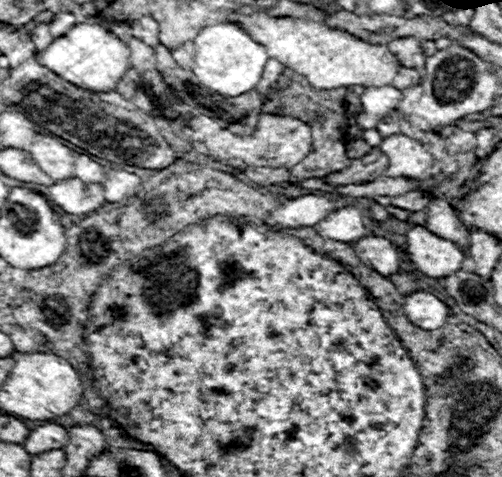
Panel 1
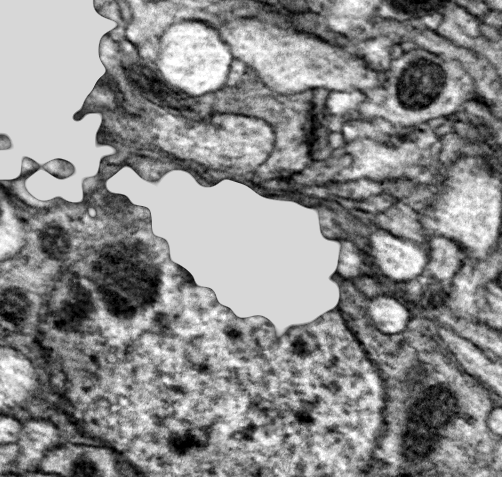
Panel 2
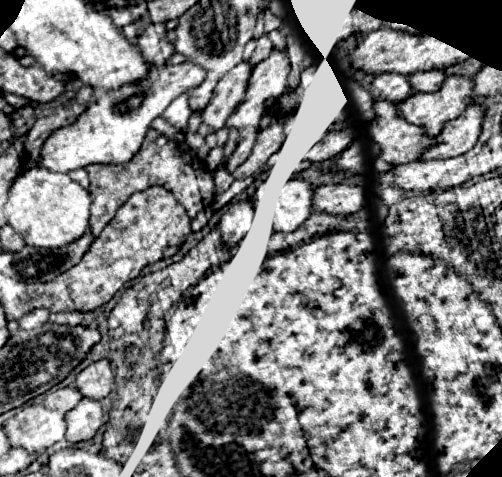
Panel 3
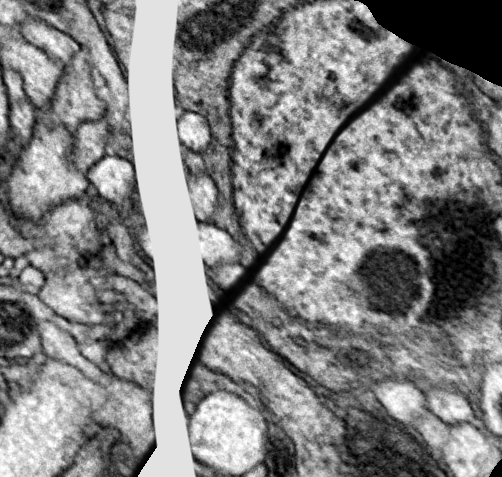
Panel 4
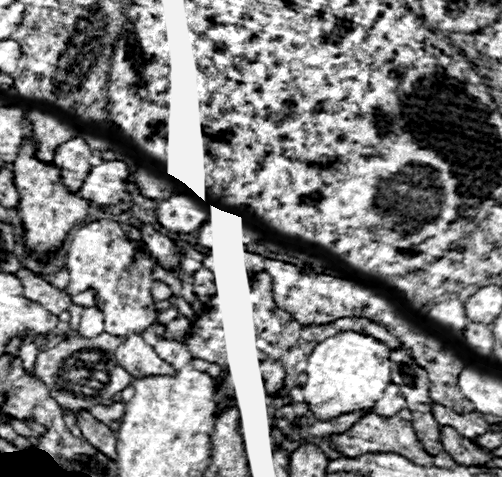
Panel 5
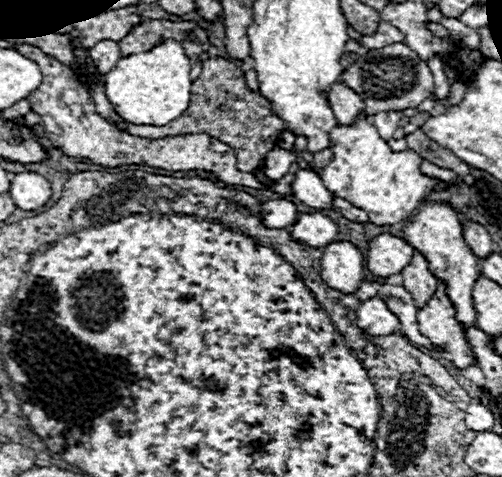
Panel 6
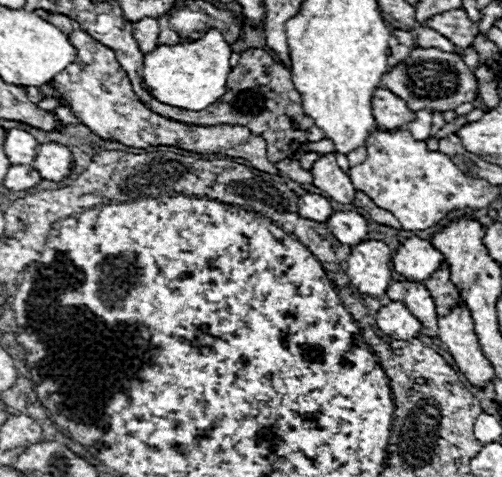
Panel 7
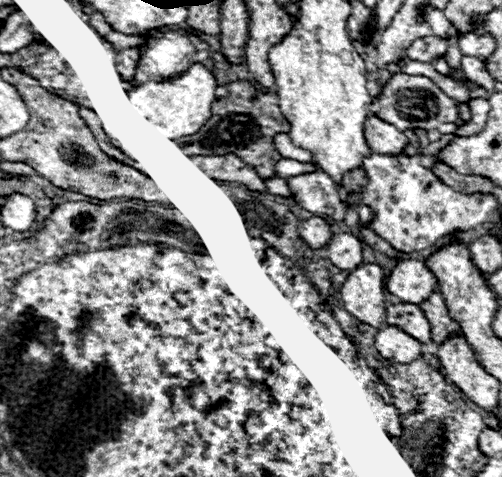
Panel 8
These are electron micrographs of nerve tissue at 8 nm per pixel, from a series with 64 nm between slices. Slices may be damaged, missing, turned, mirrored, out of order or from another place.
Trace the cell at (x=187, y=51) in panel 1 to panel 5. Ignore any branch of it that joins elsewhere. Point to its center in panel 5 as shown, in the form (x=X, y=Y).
(x=390, y=403)

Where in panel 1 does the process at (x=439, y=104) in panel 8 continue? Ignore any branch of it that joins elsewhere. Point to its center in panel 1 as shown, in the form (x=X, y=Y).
(x=458, y=83)

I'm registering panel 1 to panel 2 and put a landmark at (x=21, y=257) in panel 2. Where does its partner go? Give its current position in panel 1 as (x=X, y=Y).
(x=60, y=263)

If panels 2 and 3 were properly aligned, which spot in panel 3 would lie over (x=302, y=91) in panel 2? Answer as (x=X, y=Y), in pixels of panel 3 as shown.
(x=143, y=135)

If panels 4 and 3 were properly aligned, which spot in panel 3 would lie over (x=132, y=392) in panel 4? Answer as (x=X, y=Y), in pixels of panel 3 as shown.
(x=125, y=147)

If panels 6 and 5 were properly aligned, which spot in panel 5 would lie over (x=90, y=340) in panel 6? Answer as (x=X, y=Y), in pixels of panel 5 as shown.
(x=426, y=156)

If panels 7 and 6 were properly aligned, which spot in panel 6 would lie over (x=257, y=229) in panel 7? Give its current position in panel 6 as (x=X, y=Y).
(x=230, y=239)

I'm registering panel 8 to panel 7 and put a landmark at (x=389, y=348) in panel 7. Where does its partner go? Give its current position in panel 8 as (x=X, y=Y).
(x=390, y=368)

